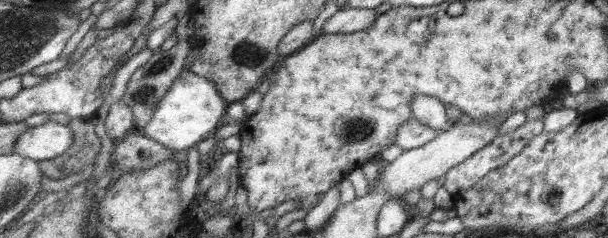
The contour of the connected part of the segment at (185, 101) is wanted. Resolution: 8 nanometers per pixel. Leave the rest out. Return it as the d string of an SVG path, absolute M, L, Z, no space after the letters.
M184 69L155 106L151 119L138 131L170 150L187 150L194 143L205 139L205 135L217 127L224 116L226 106L227 102L219 95L215 84L191 70Z

